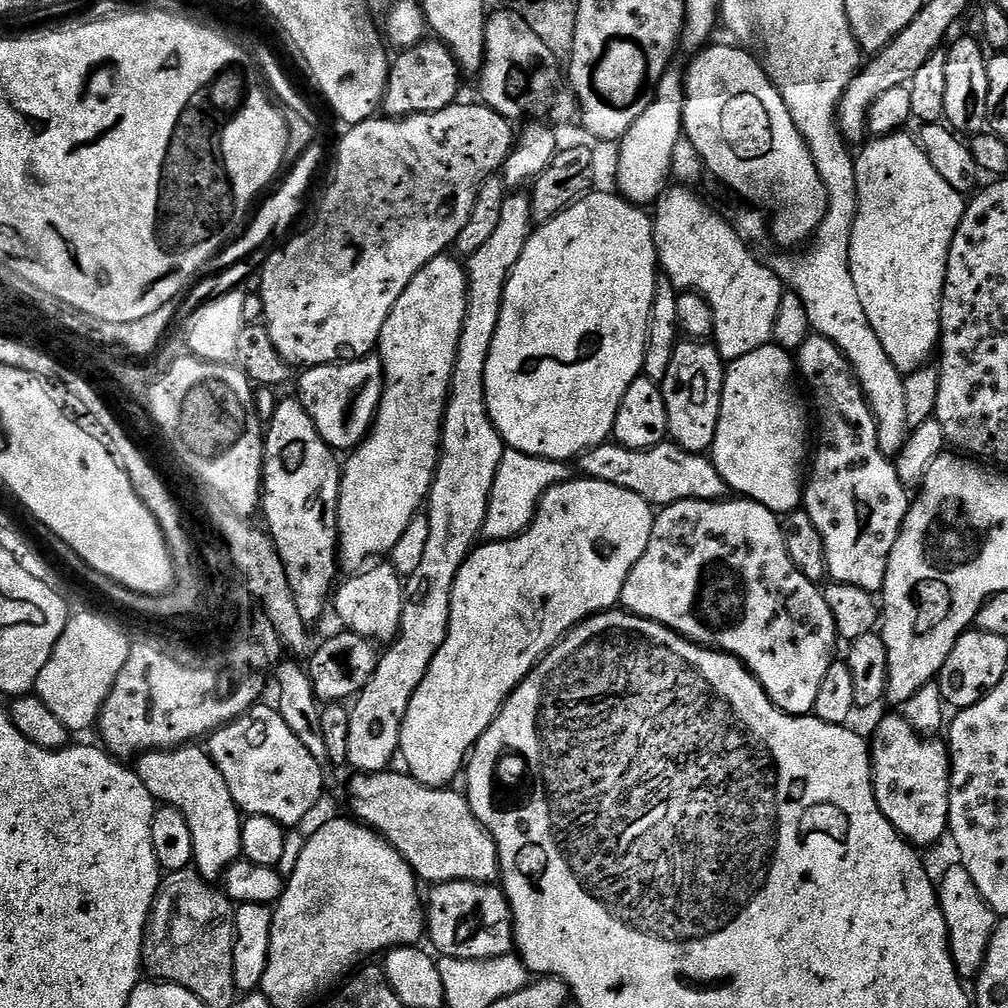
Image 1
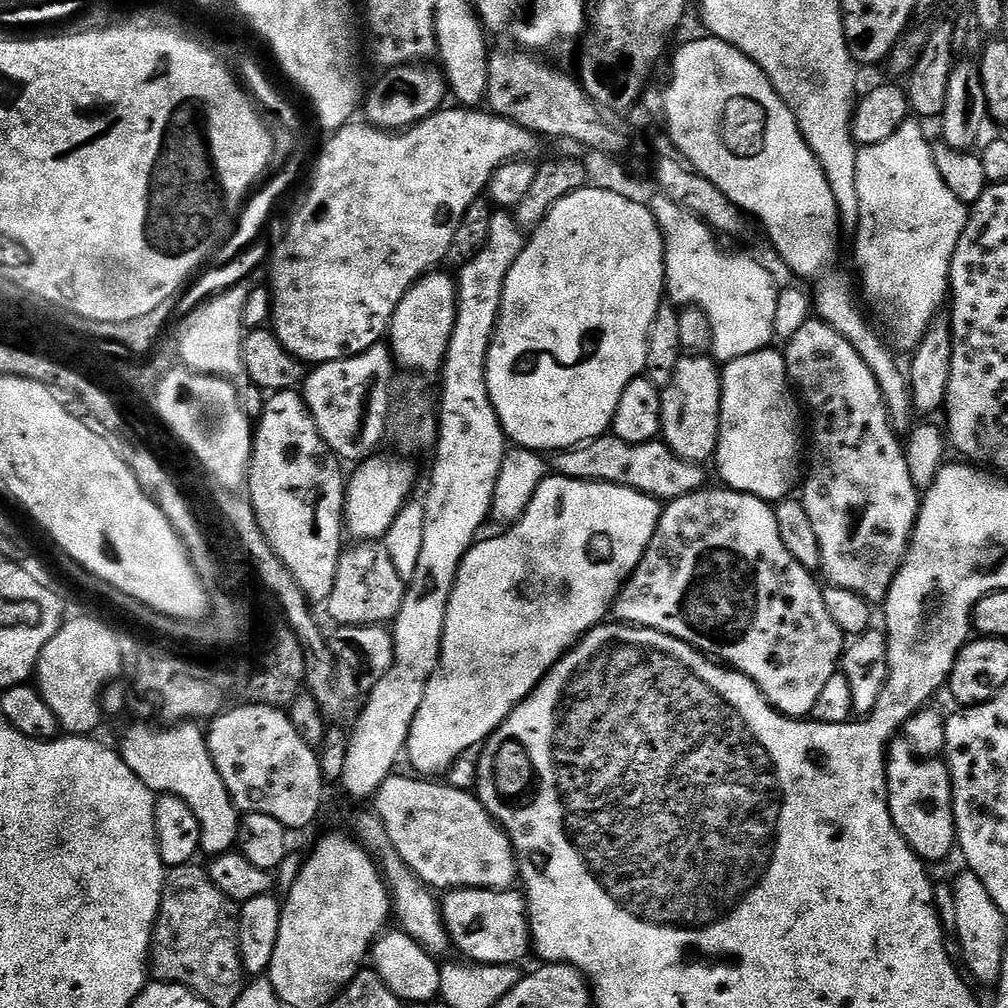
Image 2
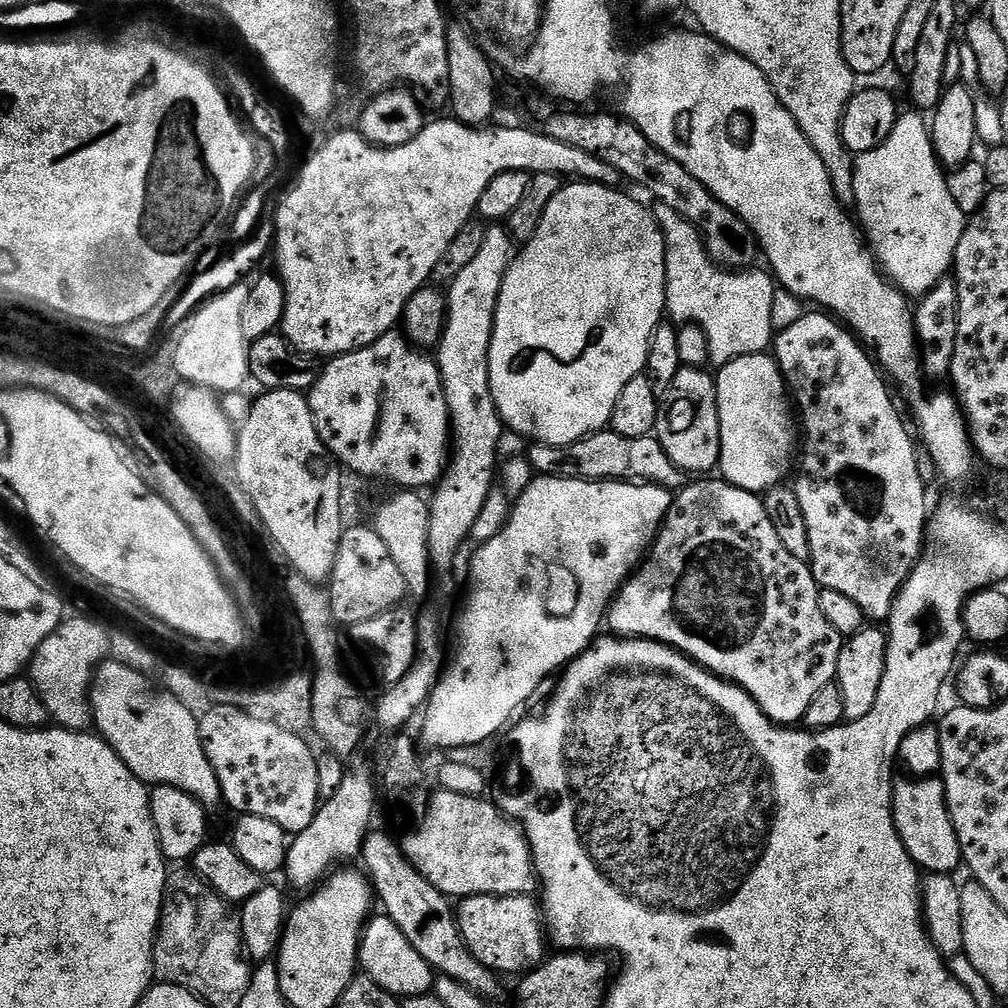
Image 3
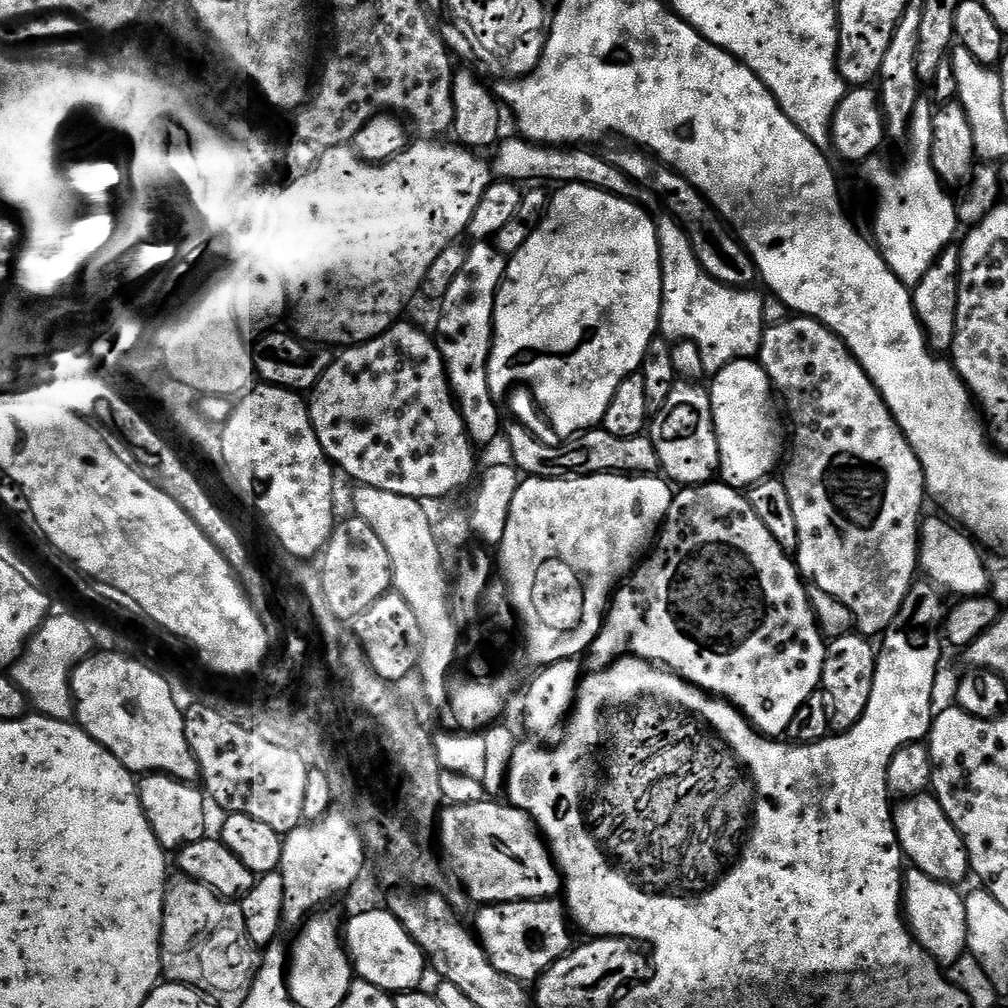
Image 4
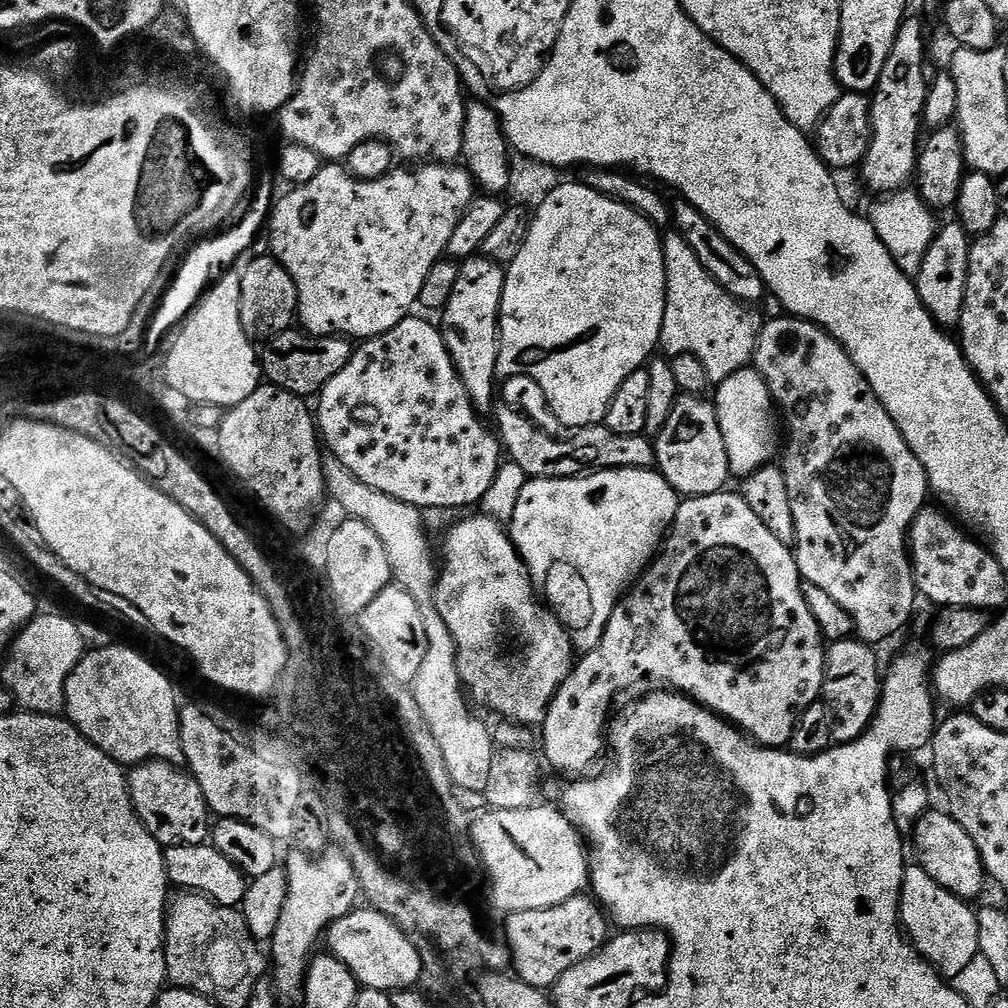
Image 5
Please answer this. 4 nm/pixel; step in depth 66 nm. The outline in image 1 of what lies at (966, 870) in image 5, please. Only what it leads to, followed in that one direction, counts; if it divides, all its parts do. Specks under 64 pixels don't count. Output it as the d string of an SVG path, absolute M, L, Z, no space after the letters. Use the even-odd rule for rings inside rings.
M903 715L884 716L876 733L870 736L872 785L882 814L898 835L909 844L925 850L948 832L952 757L940 738L925 738L916 732Z

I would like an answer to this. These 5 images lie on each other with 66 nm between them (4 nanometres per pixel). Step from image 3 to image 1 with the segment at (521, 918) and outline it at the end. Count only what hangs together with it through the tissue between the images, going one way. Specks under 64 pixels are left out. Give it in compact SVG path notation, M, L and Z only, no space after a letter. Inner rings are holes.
M451 880L431 885L430 891L432 893L426 896L426 936L429 941L432 939L440 956L459 960L489 960L513 951L516 931L512 925L512 908L503 887L492 882L479 884L469 880Z

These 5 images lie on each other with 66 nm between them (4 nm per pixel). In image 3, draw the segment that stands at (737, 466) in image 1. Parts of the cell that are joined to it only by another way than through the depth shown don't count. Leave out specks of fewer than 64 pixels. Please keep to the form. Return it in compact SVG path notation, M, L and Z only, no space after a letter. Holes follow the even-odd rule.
M759 352L734 358L715 373L714 379L720 423L719 475L757 494L783 485L792 468L792 455L798 452L798 420L775 355Z

